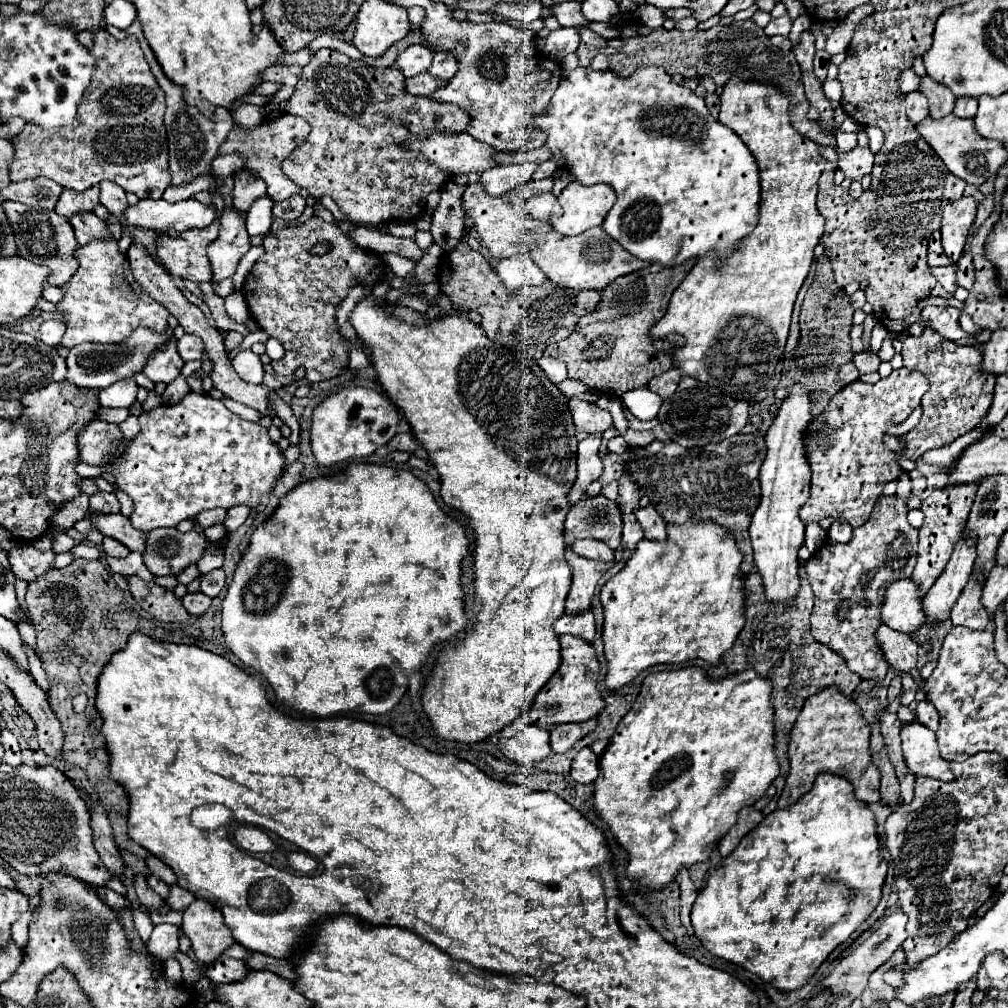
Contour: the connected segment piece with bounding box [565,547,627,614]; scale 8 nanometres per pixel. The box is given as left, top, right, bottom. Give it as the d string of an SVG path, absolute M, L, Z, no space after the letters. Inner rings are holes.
M620 547L614 552L611 562L599 562L599 560L587 560L583 556L577 556L571 548L567 548L567 562L573 568L573 584L567 596L565 612L567 614L583 614L583 610L591 610L591 598L597 586L597 580L613 568L613 564L626 558L627 551Z

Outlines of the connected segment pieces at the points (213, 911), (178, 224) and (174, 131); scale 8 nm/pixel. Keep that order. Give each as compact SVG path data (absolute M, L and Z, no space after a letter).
M199 898L183 912L182 929L203 964L213 964L235 942L217 906Z
M195 198L183 202L167 202L167 200L139 200L139 204L129 206L125 210L125 228L149 228L149 230L203 230L213 224L217 218L215 206L201 204Z
M135 20L133 26L129 26L129 30L119 30L114 26L106 26L106 30L115 38L123 38L127 34L133 34L139 38L141 48L145 52L145 58L159 82L159 86L163 88L165 96L167 96L167 112L165 112L165 126L167 126L167 138L169 138L169 172L171 172L171 186L185 186L189 182L193 182L197 176L207 176L211 174L211 162L213 158L219 154L219 146L221 142L225 142L229 130L233 128L233 118L231 112L227 110L217 110L215 120L205 118L195 106L187 106L183 102L183 90L179 86L175 86L173 82L169 82L165 78L165 74L161 72L161 68L155 64L155 56L147 44L147 40L143 38L143 30L139 20Z

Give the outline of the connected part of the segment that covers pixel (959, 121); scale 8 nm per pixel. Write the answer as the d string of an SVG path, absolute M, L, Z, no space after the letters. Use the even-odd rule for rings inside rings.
M949 114L947 118L941 118L941 120L927 118L917 126L917 130L931 144L931 148L937 152L937 156L945 162L949 172L955 174L957 178L967 180L967 184L981 186L985 180L995 178L999 168L1007 162L1005 146L1001 142L979 136L973 128L971 118L957 118L955 114Z

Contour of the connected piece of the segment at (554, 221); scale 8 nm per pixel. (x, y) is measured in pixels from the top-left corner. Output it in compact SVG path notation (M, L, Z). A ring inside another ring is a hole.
M571 182L557 198L563 206L563 216L551 218L551 226L565 236L583 234L585 230L603 224L615 198L615 190L607 184L583 186Z

